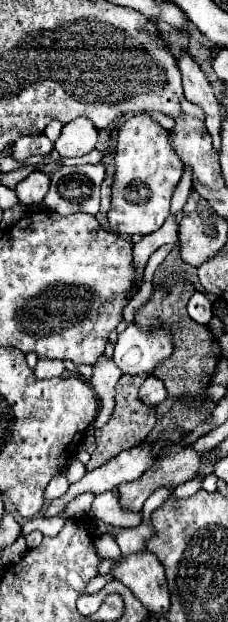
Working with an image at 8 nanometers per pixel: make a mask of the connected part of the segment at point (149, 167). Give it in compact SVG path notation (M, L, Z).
M139 113L131 117L123 127L117 131L117 145L115 145L115 181L111 185L113 199L111 199L111 211L107 213L109 229L119 235L149 235L157 231L165 219L169 217L169 203L175 185L179 183L183 173L183 165L175 149L171 147L171 133L163 127L159 127L147 113Z

